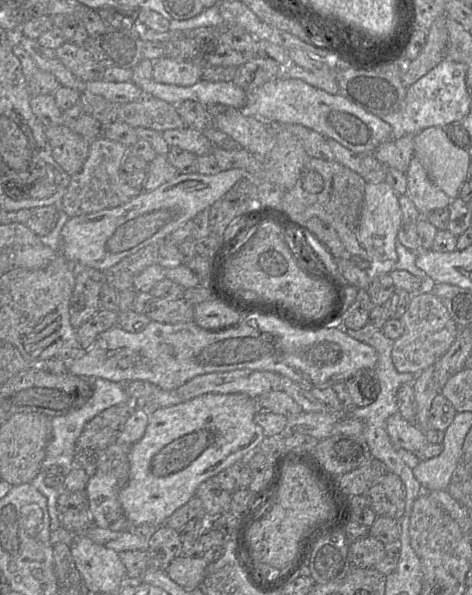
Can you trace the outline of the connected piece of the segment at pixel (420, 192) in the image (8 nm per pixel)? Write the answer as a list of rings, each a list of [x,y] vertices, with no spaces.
[[[415,156],[410,161],[406,177],[406,194],[413,201],[421,217],[425,217],[435,209],[449,207],[452,200],[432,183],[424,167]]]

